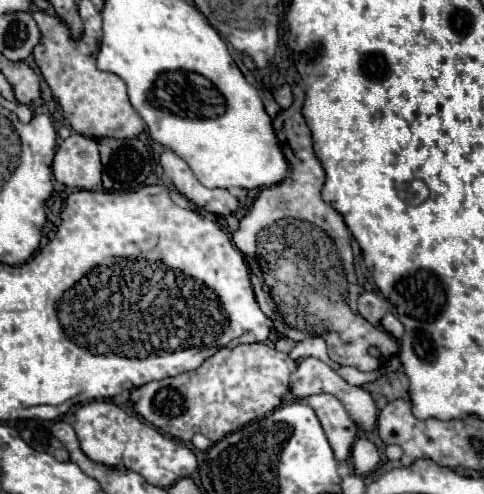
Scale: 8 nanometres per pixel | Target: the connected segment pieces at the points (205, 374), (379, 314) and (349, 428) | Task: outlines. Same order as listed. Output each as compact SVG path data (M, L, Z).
M250 343L232 349L224 347L194 371L136 387L130 393L130 403L148 423L182 443L190 443L196 433L216 443L246 423L274 411L288 391L288 375L294 369L296 361L272 345Z
M360 291L358 297L358 311L362 311L364 319L370 321L372 325L380 325L386 309L382 305L382 295L374 293L374 291Z
M330 394L310 395L306 401L320 419L336 459L348 459L350 447L357 436L357 426L350 419L342 403Z

